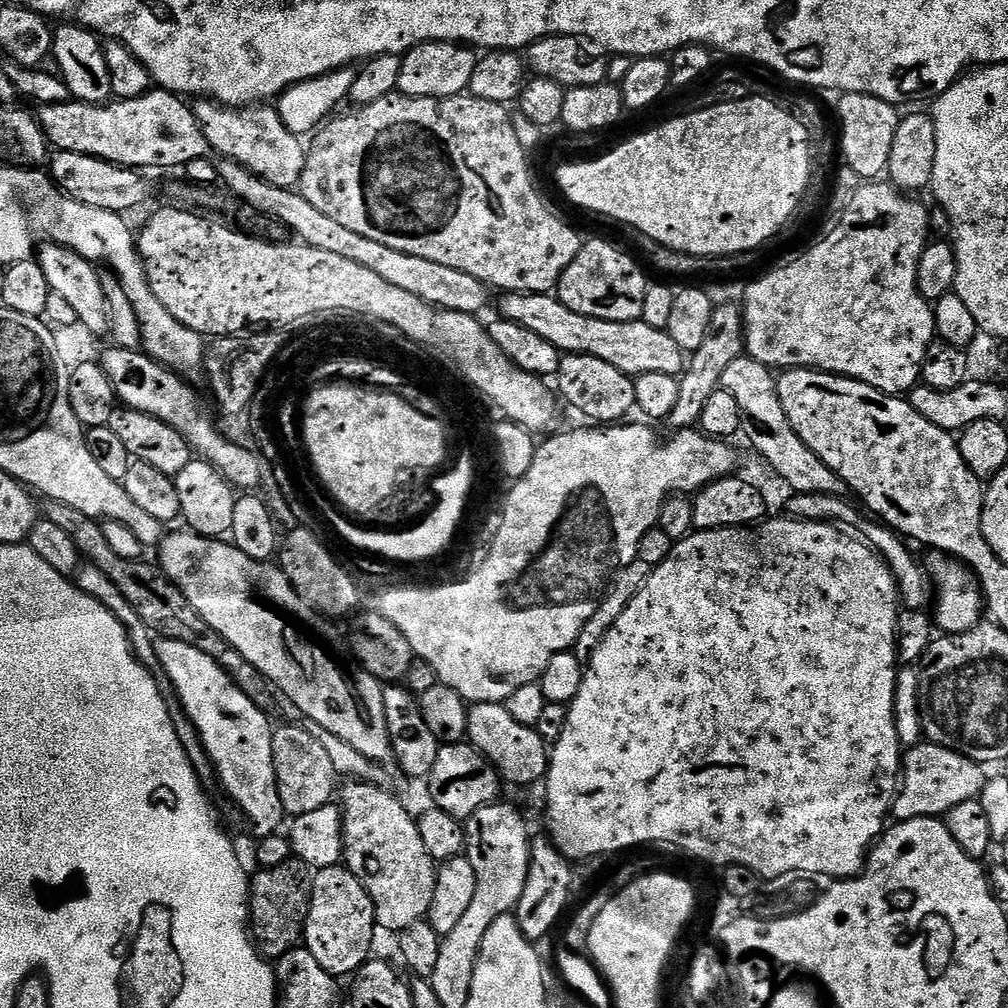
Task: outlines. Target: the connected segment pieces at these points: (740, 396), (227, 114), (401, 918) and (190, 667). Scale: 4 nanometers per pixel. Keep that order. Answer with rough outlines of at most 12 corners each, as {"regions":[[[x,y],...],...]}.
{"regions":[[[752,357],[720,387],[742,429],[793,492],[843,497],[848,484],[798,438],[773,369]],[[191,105],[213,153],[295,189],[306,144],[272,106]],[[376,784],[339,789],[342,864],[393,934],[425,919],[437,861]],[[155,641],[224,792],[271,836],[274,724],[202,650]]]}

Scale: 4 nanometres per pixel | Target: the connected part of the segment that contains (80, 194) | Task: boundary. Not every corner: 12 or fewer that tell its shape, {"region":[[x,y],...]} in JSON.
{"region":[[74,150],[46,172],[82,206],[128,214],[148,200],[143,171]]}

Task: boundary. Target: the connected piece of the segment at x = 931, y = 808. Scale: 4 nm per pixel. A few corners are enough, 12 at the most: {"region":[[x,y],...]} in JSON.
{"region":[[917,742],[902,756],[891,815],[944,818],[977,799],[985,769]]}

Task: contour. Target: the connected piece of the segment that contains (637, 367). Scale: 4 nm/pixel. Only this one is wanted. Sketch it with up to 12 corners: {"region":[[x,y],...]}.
{"region":[[506,292],[499,315],[561,354],[633,378],[679,377],[686,353],[644,320],[610,322],[555,295]]}

